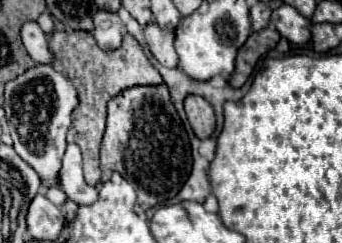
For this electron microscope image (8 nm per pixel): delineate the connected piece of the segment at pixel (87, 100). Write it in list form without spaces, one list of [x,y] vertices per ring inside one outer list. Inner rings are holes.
[[[57,30],[49,38],[49,48],[53,52],[53,68],[57,72],[63,72],[75,82],[75,88],[79,92],[81,104],[73,112],[73,122],[75,128],[71,128],[71,142],[75,142],[81,152],[83,152],[83,170],[85,170],[85,180],[91,186],[97,186],[101,182],[101,170],[99,170],[99,146],[105,130],[105,114],[107,114],[107,102],[117,96],[121,90],[139,86],[139,84],[161,84],[161,74],[153,68],[153,64],[147,60],[143,48],[139,42],[131,36],[125,34],[123,46],[113,50],[113,52],[103,52],[97,48],[95,40],[91,34],[75,34],[73,32],[63,32]]]

